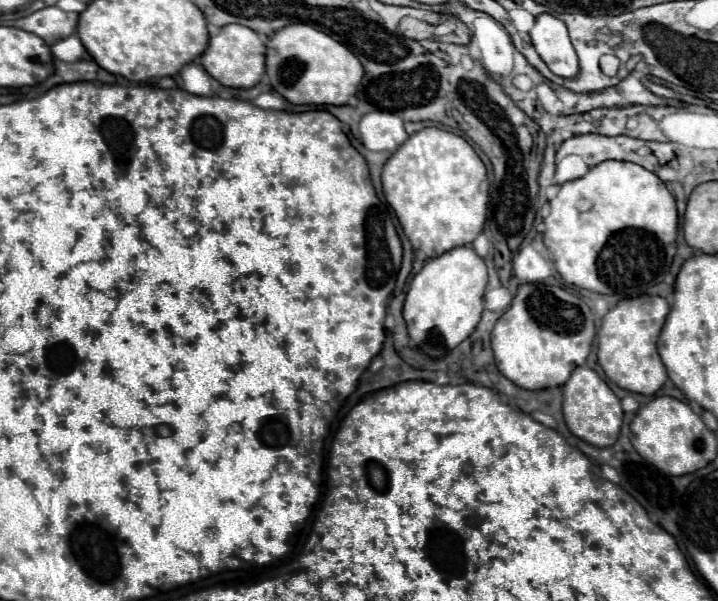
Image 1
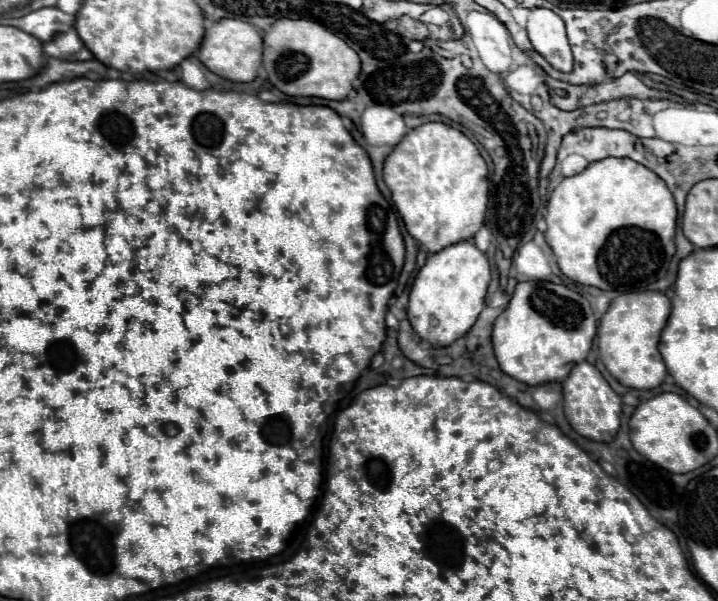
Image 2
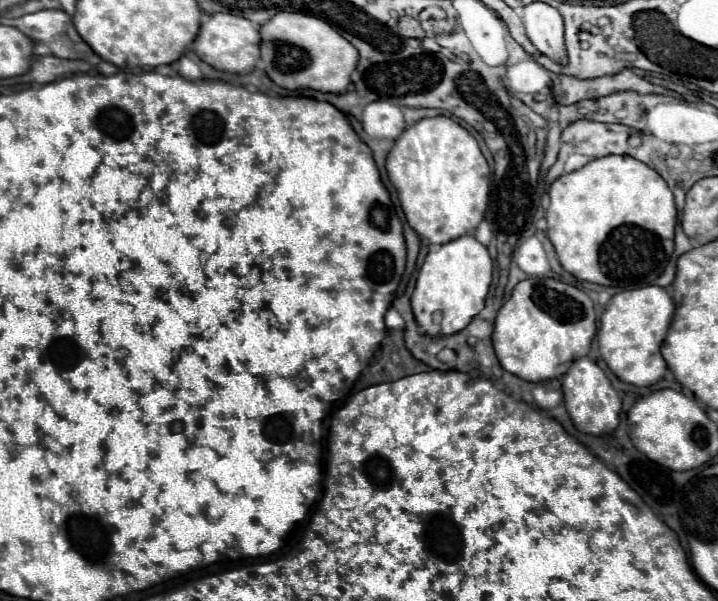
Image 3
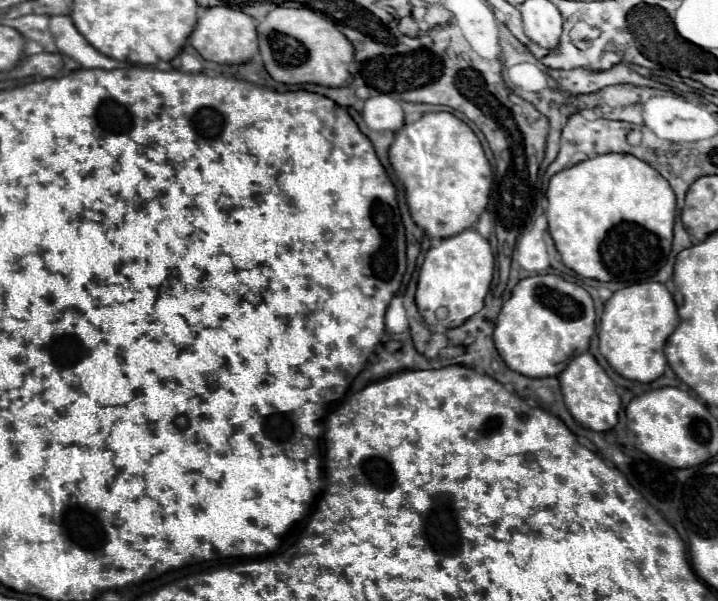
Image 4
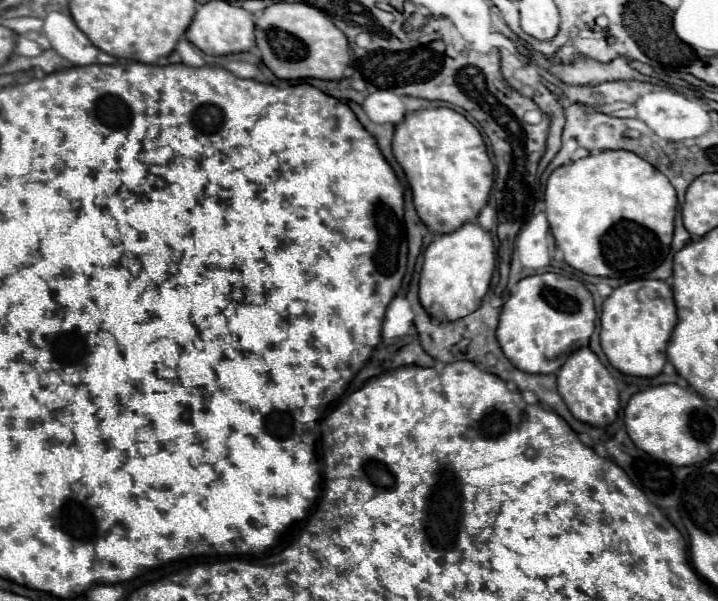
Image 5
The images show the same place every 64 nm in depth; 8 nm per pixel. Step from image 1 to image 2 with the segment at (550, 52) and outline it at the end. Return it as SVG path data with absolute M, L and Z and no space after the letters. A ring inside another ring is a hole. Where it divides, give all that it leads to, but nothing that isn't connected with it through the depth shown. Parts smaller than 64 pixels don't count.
M532 8L528 14L528 38L536 52L540 52L554 68L570 72L574 58L566 38L564 20L548 8Z

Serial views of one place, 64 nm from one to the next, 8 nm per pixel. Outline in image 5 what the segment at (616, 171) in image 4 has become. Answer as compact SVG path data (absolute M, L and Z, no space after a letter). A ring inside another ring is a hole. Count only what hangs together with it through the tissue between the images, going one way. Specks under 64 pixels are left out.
M604 150L556 168L548 178L544 202L556 246L562 250L564 260L584 274L626 280L646 278L668 256L678 206L676 190L660 170L634 152Z

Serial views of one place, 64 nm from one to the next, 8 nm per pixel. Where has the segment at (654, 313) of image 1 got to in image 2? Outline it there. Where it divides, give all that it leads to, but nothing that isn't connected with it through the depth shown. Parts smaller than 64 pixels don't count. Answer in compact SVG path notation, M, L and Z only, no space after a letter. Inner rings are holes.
M658 290L626 292L612 300L610 310L600 320L598 344L604 366L620 384L636 390L652 390L662 384L666 364L658 352L658 342L668 322L670 308L668 296Z

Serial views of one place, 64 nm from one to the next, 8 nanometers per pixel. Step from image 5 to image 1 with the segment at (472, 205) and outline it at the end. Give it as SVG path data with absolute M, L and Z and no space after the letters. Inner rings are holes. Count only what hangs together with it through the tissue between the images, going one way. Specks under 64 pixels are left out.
M436 126L412 134L384 164L382 184L412 248L422 250L428 258L454 248L454 244L472 244L484 228L488 206L486 166L458 134Z

